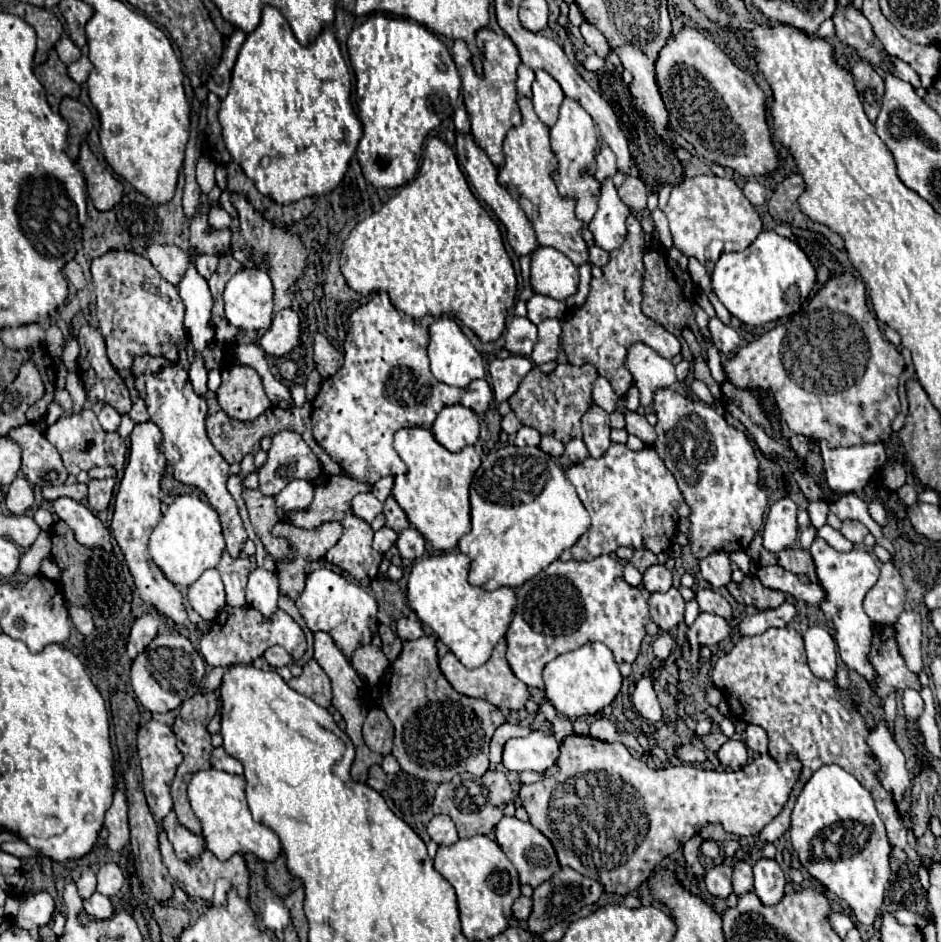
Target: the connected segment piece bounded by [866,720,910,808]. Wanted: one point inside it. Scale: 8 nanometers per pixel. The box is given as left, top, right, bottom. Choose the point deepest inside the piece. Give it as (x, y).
(894, 777)

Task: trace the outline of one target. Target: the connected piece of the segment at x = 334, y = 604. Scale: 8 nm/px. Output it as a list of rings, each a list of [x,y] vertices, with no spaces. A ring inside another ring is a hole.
[[[322,568],[306,578],[306,590],[296,600],[296,606],[312,632],[328,632],[340,652],[350,660],[360,644],[368,644],[378,630],[376,600],[358,584],[346,582],[340,574]]]

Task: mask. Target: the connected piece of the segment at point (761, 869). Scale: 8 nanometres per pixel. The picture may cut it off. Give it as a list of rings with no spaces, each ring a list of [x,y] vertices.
[[[758,860],[754,864],[754,892],[764,906],[776,906],[784,896],[786,878],[776,860]]]

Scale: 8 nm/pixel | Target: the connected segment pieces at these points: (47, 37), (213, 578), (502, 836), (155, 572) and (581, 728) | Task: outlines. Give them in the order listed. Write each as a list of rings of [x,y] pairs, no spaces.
[[[26,6],[26,22],[38,34],[38,50],[34,60],[36,64],[42,64],[48,58],[48,50],[58,42],[62,34],[62,24],[50,10],[36,8],[36,6]]]
[[[206,570],[192,584],[192,590],[188,588],[188,602],[206,622],[212,622],[222,612],[222,608],[226,606],[224,584],[222,584],[220,572],[218,570]]]
[[[502,818],[496,826],[496,842],[504,850],[504,854],[510,858],[514,868],[518,870],[520,884],[530,884],[536,888],[544,880],[550,880],[562,866],[558,862],[556,850],[552,848],[552,842],[530,822],[520,822],[518,818]]]
[[[142,422],[136,424],[132,434],[130,434],[130,456],[128,456],[128,464],[124,470],[124,476],[120,480],[120,488],[118,494],[114,498],[114,516],[112,516],[112,524],[110,530],[126,558],[128,570],[134,578],[134,586],[140,594],[140,598],[154,606],[160,614],[164,614],[166,618],[170,618],[174,624],[184,626],[188,630],[196,630],[196,626],[190,622],[186,608],[182,604],[182,594],[178,592],[178,588],[166,580],[166,576],[160,572],[160,568],[152,562],[150,554],[148,554],[148,540],[152,530],[158,526],[162,518],[161,512],[161,478],[166,468],[166,458],[160,450],[162,444],[162,432],[154,422]]]
[[[594,714],[594,716],[582,716],[582,718],[578,718],[578,720],[574,720],[574,732],[580,736],[580,734],[588,734],[588,726],[596,720],[596,718],[600,718],[600,714]]]

